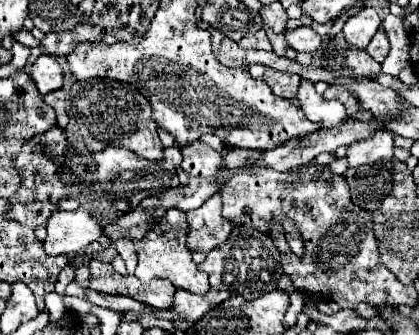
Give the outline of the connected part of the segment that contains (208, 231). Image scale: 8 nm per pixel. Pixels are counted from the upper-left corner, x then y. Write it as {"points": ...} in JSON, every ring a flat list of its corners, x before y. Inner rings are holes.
{"points":[[211,196,201,208,187,212,189,248,197,252,211,252,223,244,231,234,231,224,221,218,221,198]]}

